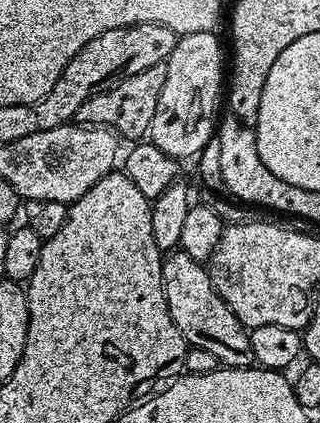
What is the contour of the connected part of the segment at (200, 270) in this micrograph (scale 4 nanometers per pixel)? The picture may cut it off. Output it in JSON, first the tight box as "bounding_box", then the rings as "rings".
{"bounding_box":[162,251,254,369],"rings":[[[173,251],[162,260],[163,295],[171,311],[175,327],[185,336],[186,346],[203,347],[210,355],[215,355],[218,366],[226,369],[243,369],[254,364],[249,330],[223,303],[209,278],[208,268],[202,262],[191,259],[191,255]]]}

